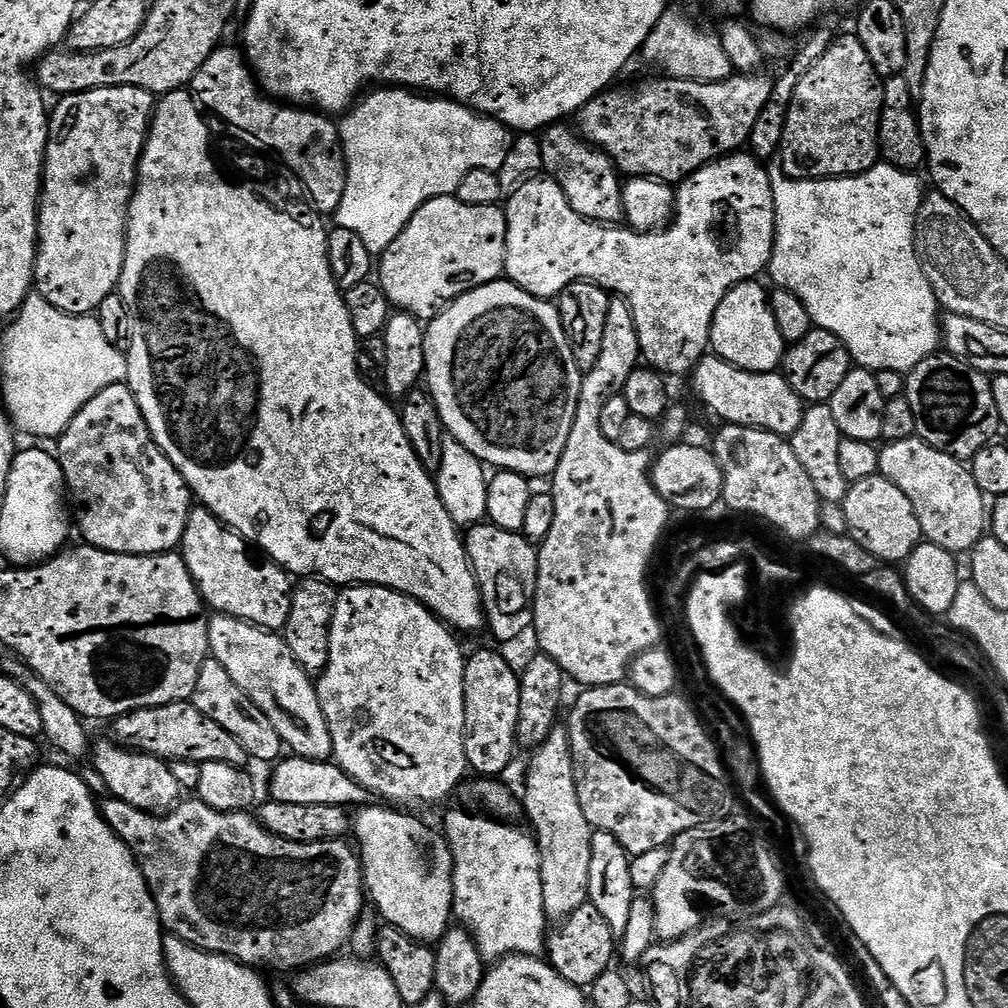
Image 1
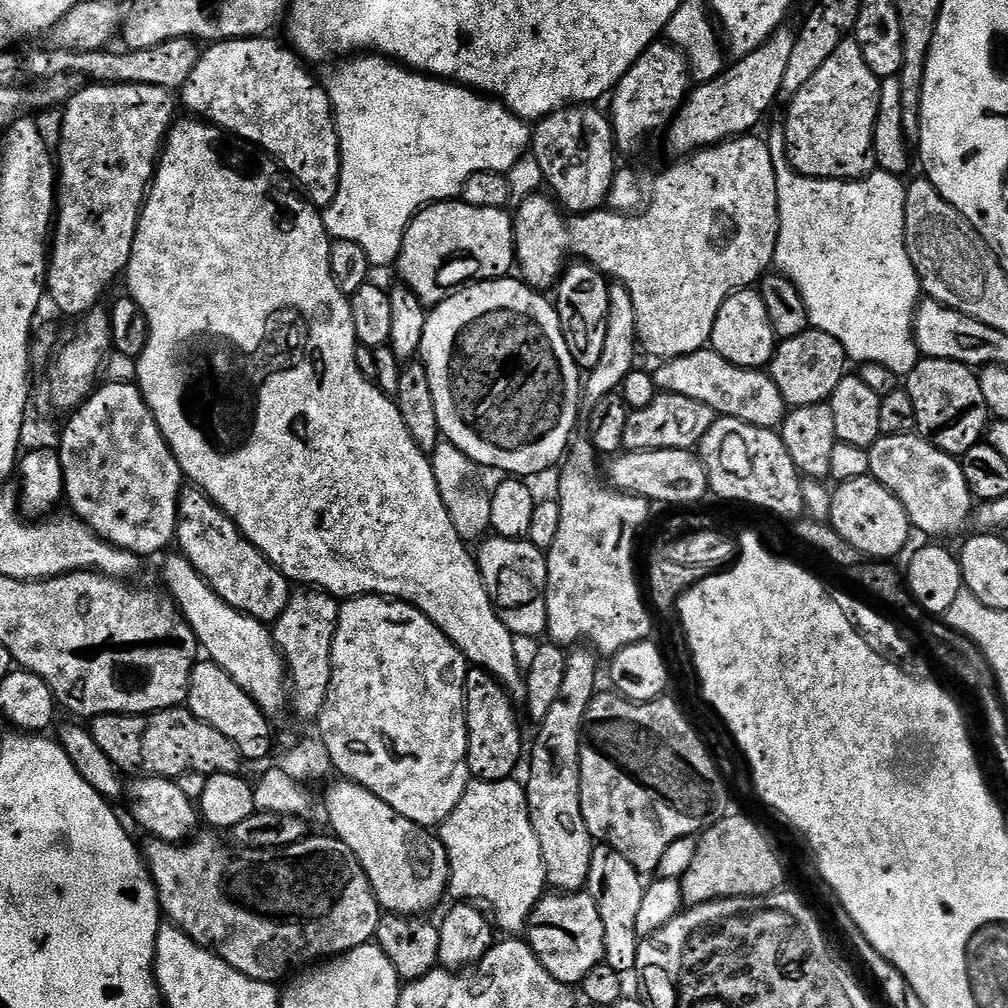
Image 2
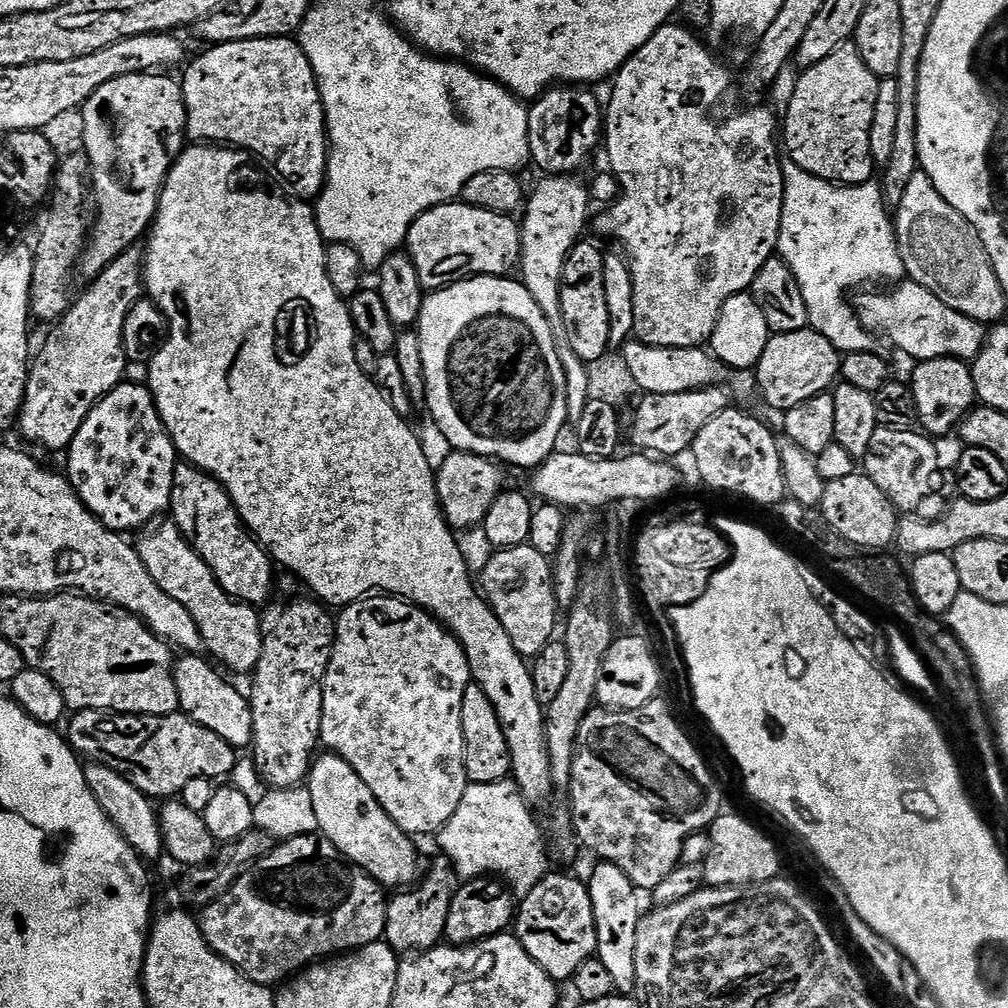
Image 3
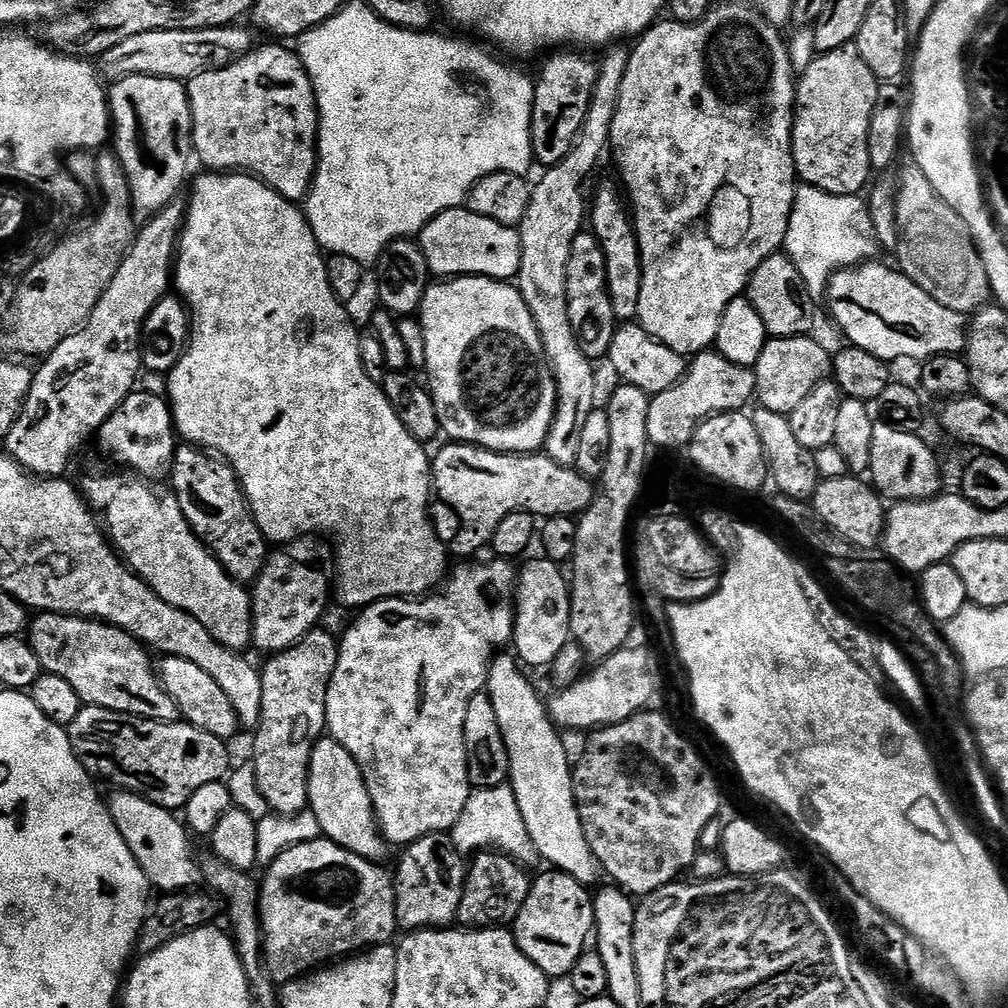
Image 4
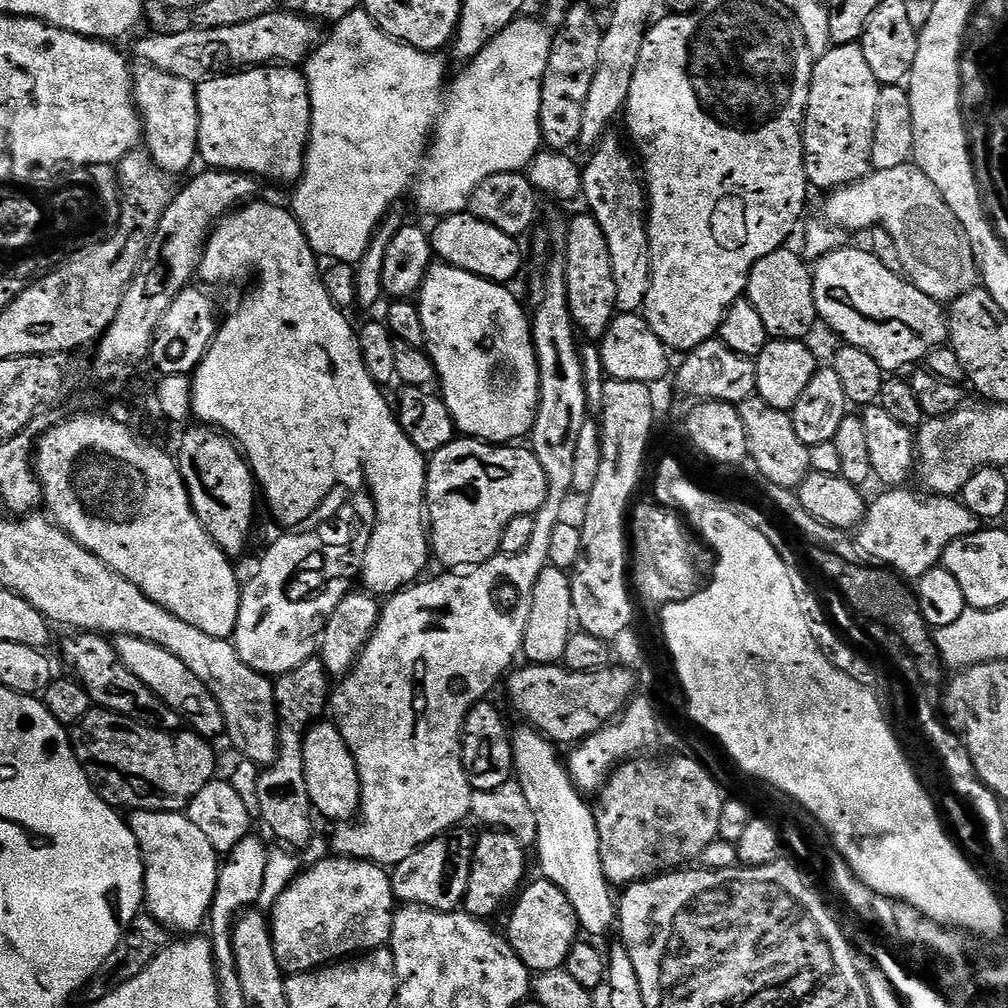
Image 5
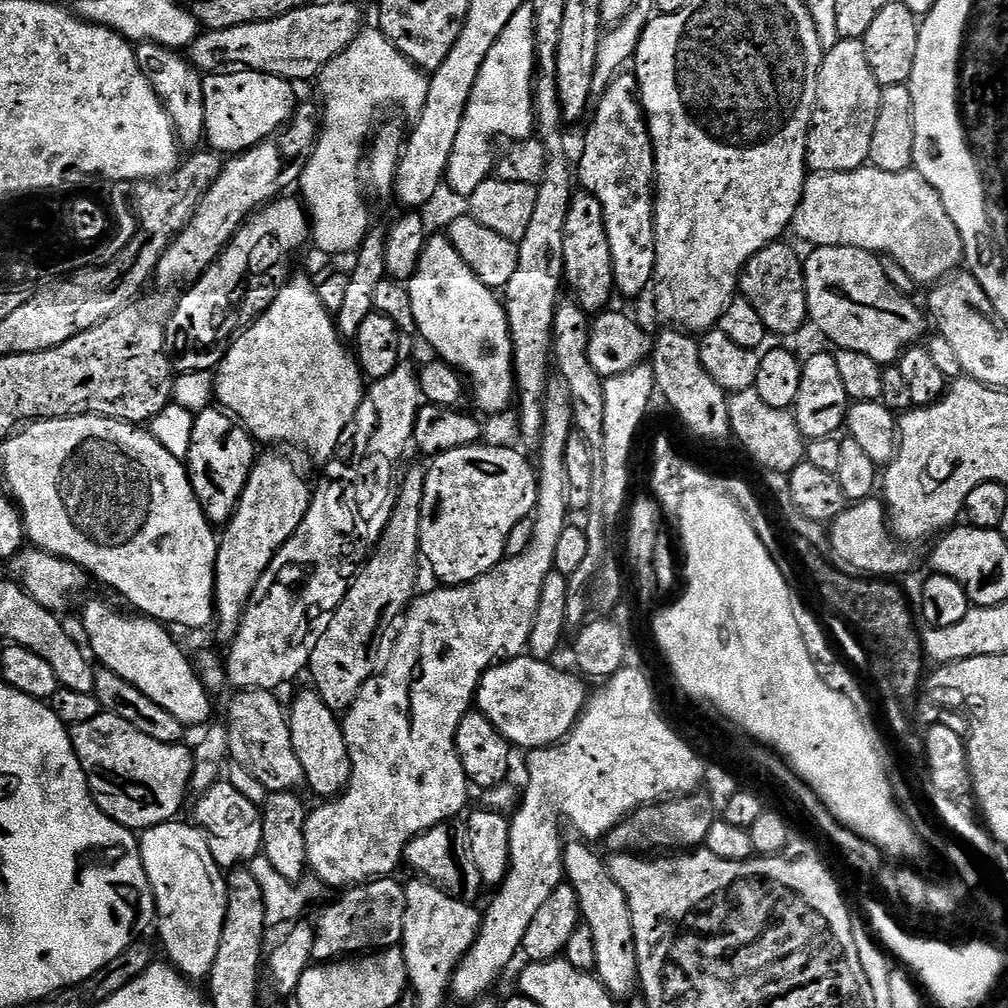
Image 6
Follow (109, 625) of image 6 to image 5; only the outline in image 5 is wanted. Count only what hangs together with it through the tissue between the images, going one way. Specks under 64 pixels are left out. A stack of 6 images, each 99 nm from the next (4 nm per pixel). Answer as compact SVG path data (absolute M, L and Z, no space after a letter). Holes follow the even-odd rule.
M118 636L115 637L116 653L118 658L142 682L156 695L170 710L174 710L180 715L181 721L196 735L205 738L212 736L223 737L224 715L210 690L170 650L162 650L162 646L154 646L154 642L146 642L140 636Z

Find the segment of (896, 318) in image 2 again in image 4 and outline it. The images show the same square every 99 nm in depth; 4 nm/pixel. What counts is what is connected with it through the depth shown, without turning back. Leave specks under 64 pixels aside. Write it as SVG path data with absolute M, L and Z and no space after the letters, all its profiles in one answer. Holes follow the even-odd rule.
M801 183L796 189L783 251L798 266L808 293L814 298L823 297L833 274L871 261L878 252L867 203L860 196L835 196Z

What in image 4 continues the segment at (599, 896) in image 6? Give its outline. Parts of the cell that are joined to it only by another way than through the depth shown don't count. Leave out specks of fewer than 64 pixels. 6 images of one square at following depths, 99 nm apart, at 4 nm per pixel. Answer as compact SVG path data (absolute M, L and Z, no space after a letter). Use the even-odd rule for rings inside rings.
M512 654L497 655L488 666L486 691L490 702L494 702L494 715L498 718L498 727L506 742L510 758L510 787L514 790L518 810L522 810L522 822L526 822L526 830L534 842L539 859L549 860L552 863L549 865L555 871L565 872L578 883L592 886L598 865L576 809L572 785L573 765L570 760L568 764L568 752L560 737L563 735L552 723L545 701L540 701L527 674L519 659Z

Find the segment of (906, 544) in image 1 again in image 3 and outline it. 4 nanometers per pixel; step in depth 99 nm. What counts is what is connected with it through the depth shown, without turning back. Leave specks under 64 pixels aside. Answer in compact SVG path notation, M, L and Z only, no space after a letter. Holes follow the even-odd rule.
M866 474L827 481L819 511L824 513L826 522L830 522L830 526L834 526L834 530L838 530L838 534L842 534L842 538L857 550L888 550L888 547L893 547L898 509Z

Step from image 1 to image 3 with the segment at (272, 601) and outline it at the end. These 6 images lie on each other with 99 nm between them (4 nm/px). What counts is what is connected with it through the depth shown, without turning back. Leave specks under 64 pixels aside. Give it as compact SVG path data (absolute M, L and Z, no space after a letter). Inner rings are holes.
M187 462L177 463L172 487L171 523L191 548L210 566L214 578L241 604L261 606L272 596L274 561L260 541L244 526L232 501L232 495L207 472Z

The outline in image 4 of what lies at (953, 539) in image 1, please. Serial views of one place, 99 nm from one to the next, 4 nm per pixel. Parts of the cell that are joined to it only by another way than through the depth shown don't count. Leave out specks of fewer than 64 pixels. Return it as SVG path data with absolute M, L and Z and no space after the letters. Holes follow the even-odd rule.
M877 422L874 426L874 442L870 442L868 472L871 483L885 501L931 500L941 491L940 464L924 438L915 432L898 430L887 422Z

